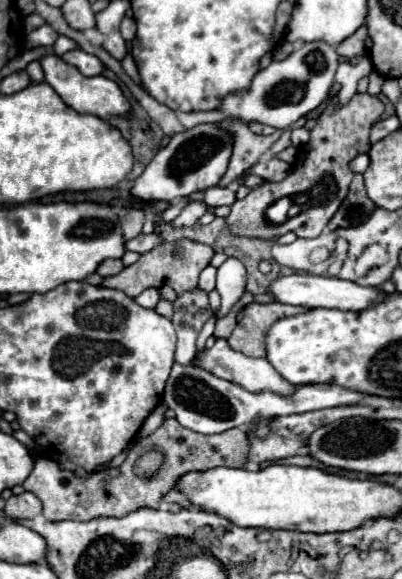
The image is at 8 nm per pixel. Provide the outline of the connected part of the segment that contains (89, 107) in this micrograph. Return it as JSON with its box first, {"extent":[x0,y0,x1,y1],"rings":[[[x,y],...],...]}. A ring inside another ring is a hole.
{"extent":[40,55,130,119],"rings":[[[46,55],[40,59],[44,75],[46,75],[46,83],[62,97],[62,101],[72,107],[78,113],[92,113],[100,119],[106,119],[108,115],[128,115],[130,113],[130,103],[126,101],[122,89],[118,87],[116,81],[108,79],[108,77],[84,77],[76,67],[60,61],[58,55]]]}

